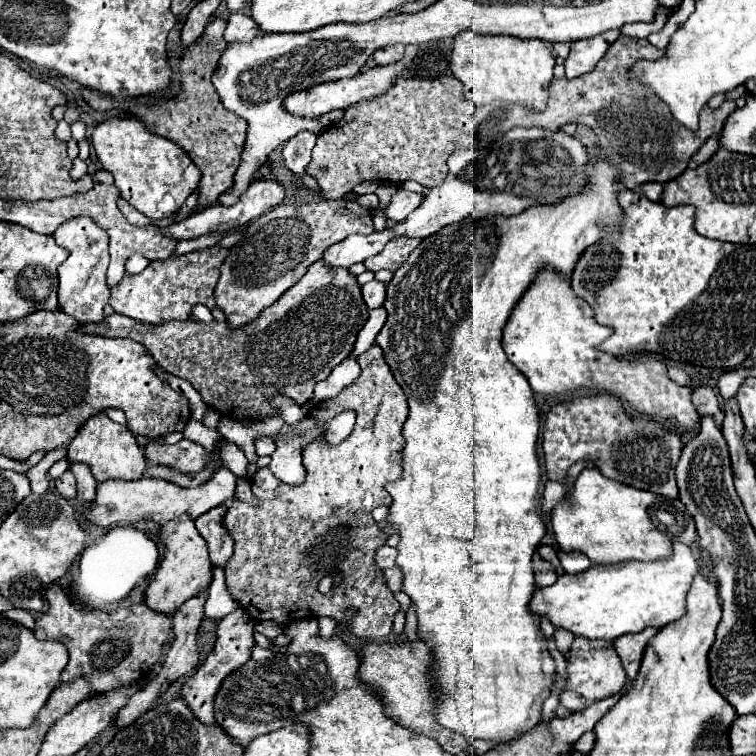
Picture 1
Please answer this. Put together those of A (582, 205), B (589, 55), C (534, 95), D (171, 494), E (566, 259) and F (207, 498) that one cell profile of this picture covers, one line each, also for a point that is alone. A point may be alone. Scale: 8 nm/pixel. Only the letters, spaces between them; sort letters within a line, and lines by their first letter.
A E
B
C
D F

